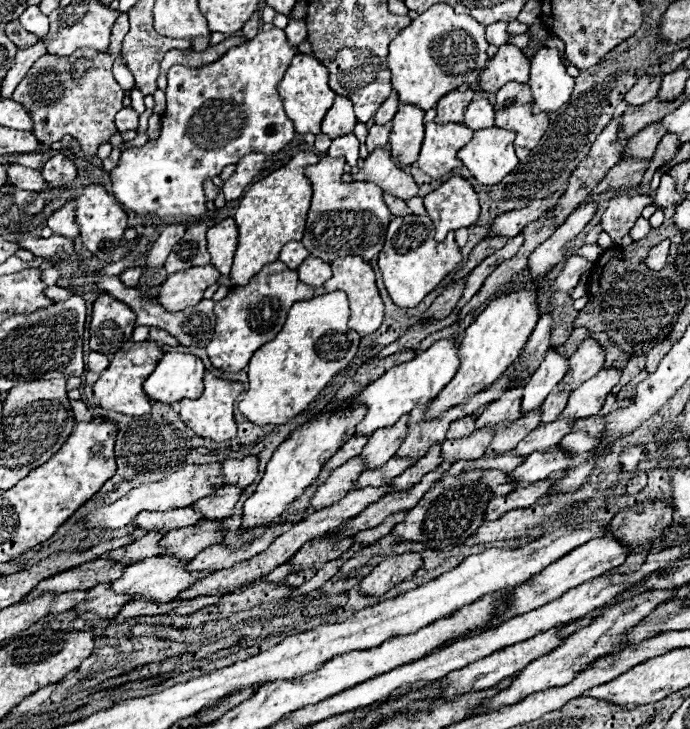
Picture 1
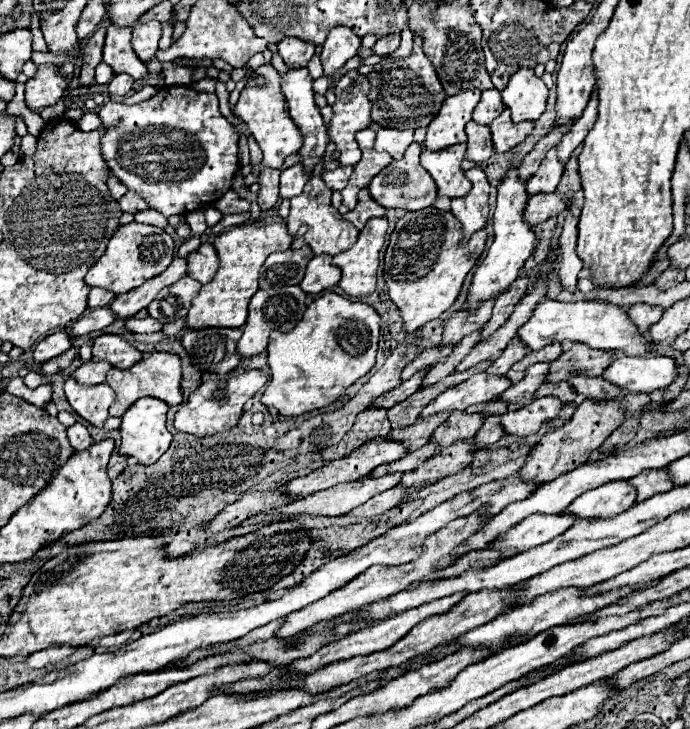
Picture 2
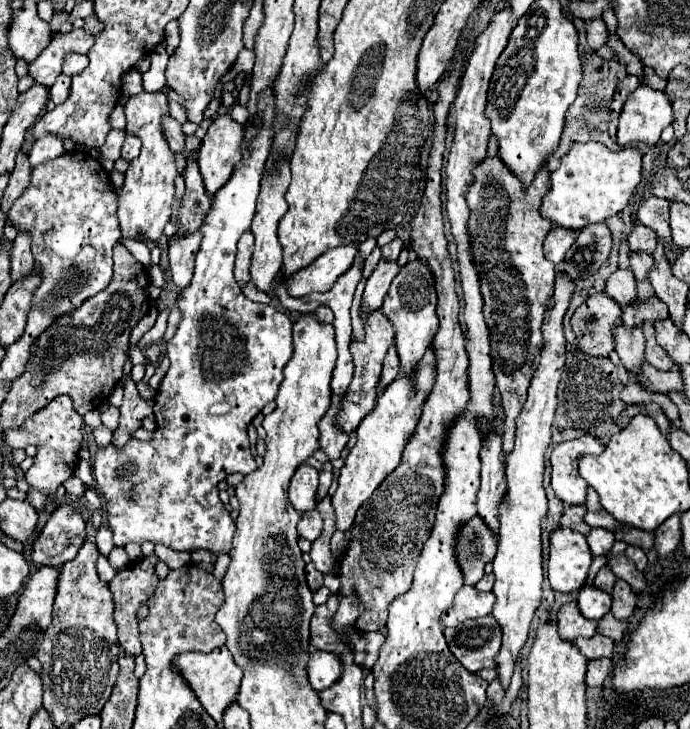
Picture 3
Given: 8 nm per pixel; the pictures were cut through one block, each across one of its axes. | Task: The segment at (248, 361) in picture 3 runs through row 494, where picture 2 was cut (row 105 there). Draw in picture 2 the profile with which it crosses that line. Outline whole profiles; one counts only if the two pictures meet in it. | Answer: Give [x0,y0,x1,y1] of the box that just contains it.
[98,86,240,216]

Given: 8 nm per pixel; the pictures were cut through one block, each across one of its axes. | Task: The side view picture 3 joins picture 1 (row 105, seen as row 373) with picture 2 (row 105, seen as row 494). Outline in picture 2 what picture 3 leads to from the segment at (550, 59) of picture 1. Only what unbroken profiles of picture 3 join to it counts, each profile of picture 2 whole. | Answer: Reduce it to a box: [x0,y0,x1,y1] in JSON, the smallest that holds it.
[500,68,548,122]

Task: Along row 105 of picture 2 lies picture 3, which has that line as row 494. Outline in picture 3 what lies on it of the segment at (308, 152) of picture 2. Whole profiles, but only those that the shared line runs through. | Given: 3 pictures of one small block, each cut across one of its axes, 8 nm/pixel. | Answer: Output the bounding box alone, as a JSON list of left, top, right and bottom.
[288,464,318,512]

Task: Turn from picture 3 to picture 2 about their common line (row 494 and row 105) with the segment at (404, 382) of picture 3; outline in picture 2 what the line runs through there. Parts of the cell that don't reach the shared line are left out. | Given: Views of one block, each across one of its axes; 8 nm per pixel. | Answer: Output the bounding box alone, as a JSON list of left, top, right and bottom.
[328,70,372,164]

